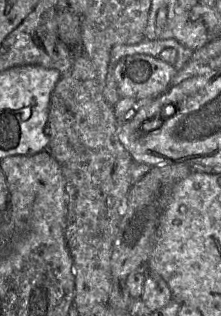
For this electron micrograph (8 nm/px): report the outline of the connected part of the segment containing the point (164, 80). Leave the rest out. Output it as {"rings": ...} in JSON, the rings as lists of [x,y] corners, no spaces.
{"rings":[[[146,54],[125,56],[114,66],[121,98],[156,98],[170,87],[176,73],[173,65]]]}

